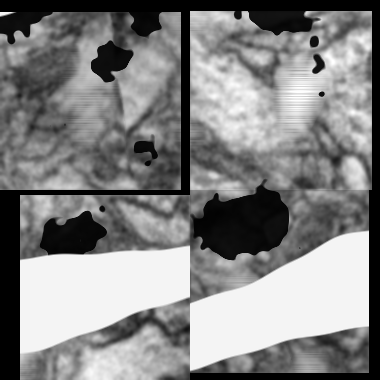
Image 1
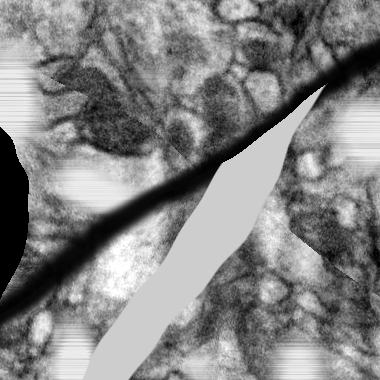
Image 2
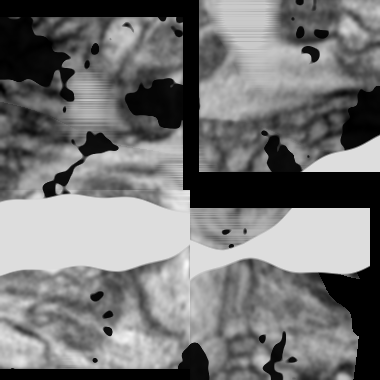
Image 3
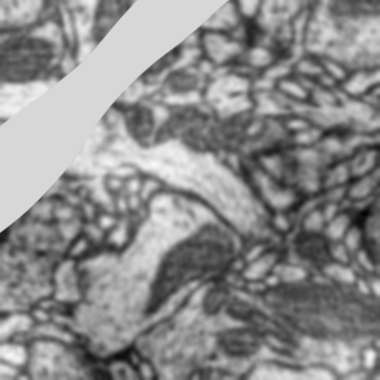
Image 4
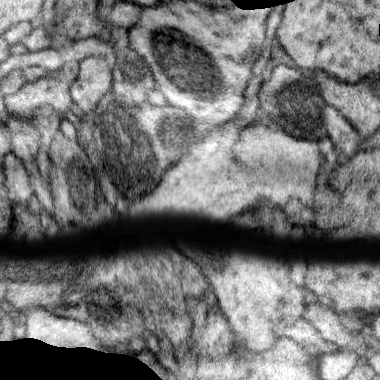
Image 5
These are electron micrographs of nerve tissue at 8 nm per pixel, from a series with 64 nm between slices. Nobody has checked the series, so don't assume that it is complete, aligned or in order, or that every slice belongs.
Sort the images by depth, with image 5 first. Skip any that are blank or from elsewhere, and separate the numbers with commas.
5, 4, 3, 2, 1

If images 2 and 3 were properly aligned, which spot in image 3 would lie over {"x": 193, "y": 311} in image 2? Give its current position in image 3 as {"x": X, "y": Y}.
{"x": 161, "y": 292}

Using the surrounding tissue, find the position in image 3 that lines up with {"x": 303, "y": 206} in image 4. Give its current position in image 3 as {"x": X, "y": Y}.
{"x": 9, "y": 148}

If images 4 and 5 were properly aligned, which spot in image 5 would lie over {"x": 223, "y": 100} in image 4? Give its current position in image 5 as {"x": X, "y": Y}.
{"x": 93, "y": 91}

